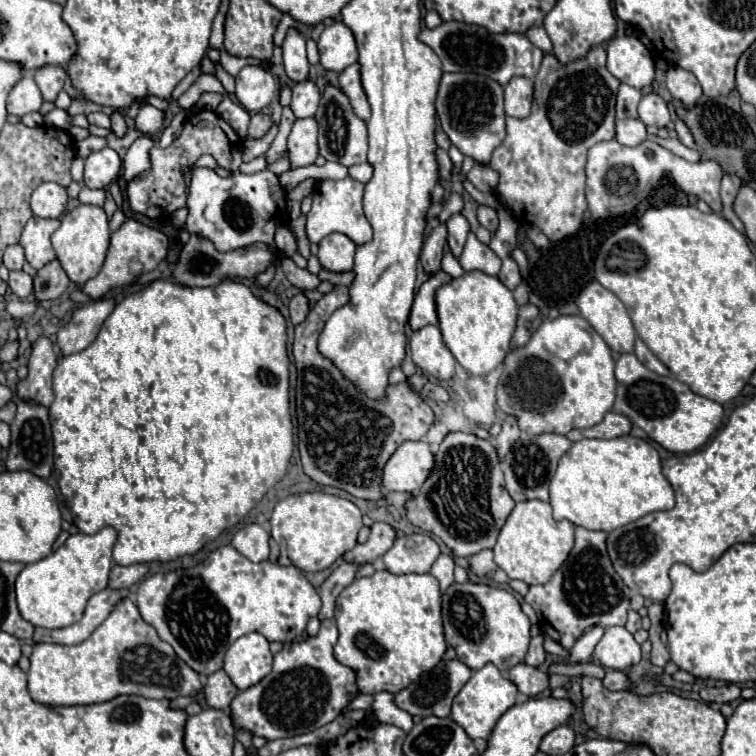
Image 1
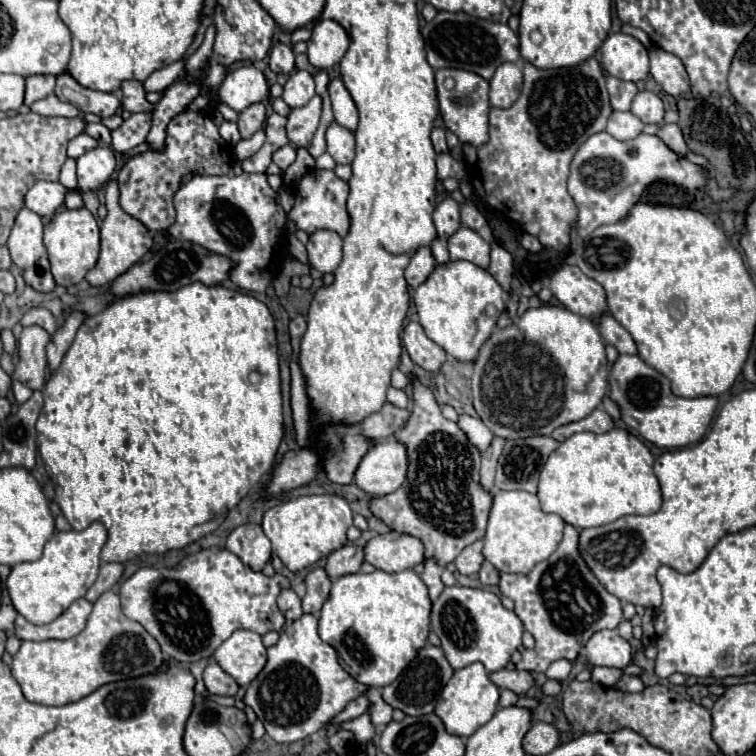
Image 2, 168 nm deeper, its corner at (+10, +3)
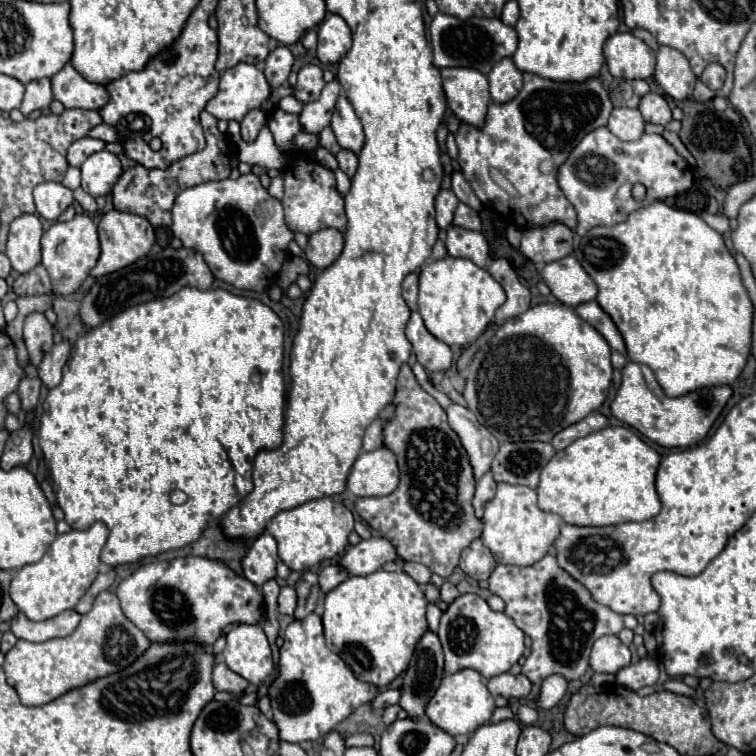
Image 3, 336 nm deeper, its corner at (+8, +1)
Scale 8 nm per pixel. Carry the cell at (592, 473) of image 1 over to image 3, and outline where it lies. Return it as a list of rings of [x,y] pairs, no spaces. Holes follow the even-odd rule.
[[[608,426],[578,438],[544,466],[540,474],[538,506],[562,516],[566,524],[610,526],[622,522],[644,522],[662,510],[654,480],[660,454],[640,440],[630,428]]]

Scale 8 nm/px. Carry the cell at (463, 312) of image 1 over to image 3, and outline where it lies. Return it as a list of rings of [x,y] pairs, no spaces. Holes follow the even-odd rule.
[[[440,258],[420,268],[420,296],[418,312],[424,324],[436,338],[448,342],[448,346],[470,346],[474,344],[486,326],[492,322],[496,310],[504,304],[502,286],[484,270],[472,264],[468,258]]]

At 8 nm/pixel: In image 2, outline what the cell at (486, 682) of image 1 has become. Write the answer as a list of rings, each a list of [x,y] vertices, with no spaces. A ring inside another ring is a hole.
[[[476,662],[452,674],[452,678],[448,680],[448,684],[440,694],[440,700],[434,712],[446,726],[446,732],[468,738],[494,716],[494,712],[498,710],[498,696],[500,696],[500,690],[490,682],[486,668]]]

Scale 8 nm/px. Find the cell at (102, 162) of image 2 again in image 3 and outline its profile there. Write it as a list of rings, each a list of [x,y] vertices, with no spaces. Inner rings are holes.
[[[102,150],[86,158],[80,166],[82,170],[82,188],[92,196],[106,196],[118,176],[122,174],[122,166],[116,154]]]

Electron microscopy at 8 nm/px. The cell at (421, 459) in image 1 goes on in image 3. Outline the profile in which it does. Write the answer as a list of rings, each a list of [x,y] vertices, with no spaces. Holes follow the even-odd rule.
[[[386,446],[364,452],[348,476],[348,492],[354,496],[388,496],[398,488],[400,470],[396,456]]]

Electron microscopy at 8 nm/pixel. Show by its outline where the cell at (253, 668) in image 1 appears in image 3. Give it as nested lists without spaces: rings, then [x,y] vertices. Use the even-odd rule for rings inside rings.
[[[240,624],[226,636],[226,666],[250,684],[262,684],[274,672],[268,638],[258,624]]]

